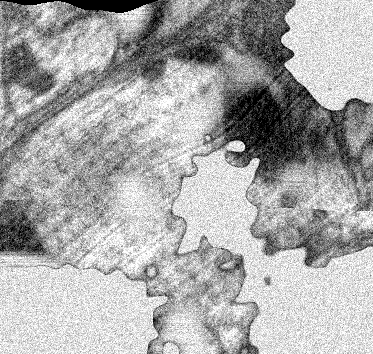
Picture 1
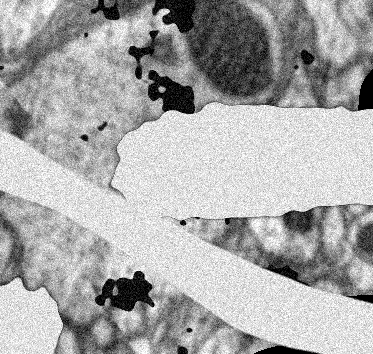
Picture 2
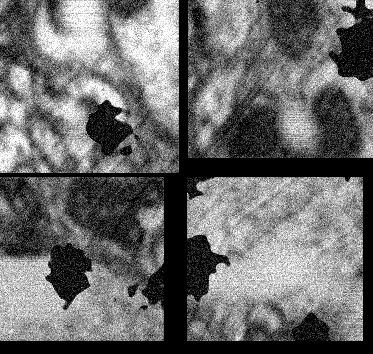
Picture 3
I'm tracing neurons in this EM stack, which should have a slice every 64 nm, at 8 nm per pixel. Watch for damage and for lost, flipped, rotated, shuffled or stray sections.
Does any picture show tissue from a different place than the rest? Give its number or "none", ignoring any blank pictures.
none

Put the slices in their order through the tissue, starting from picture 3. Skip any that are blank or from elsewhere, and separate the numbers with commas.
3, 1, 2

